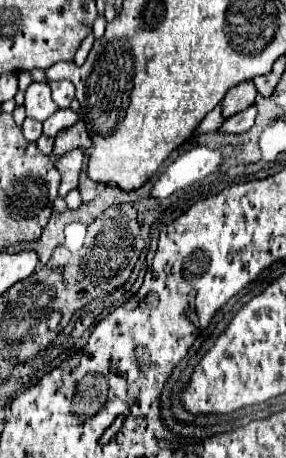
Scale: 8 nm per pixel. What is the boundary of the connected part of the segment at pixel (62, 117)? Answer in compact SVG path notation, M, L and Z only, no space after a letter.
M57 109L47 121L43 121L43 135L55 137L61 129L67 129L79 121L79 115L71 109Z

